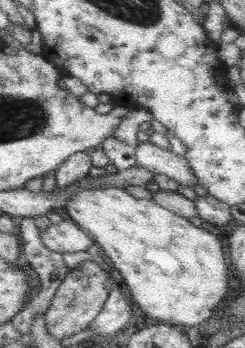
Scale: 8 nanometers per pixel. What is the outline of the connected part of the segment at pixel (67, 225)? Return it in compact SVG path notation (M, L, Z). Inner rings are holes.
M65 217L59 224L50 224L45 230L39 231L41 243L59 254L77 253L87 250L94 245L94 241L78 224Z

